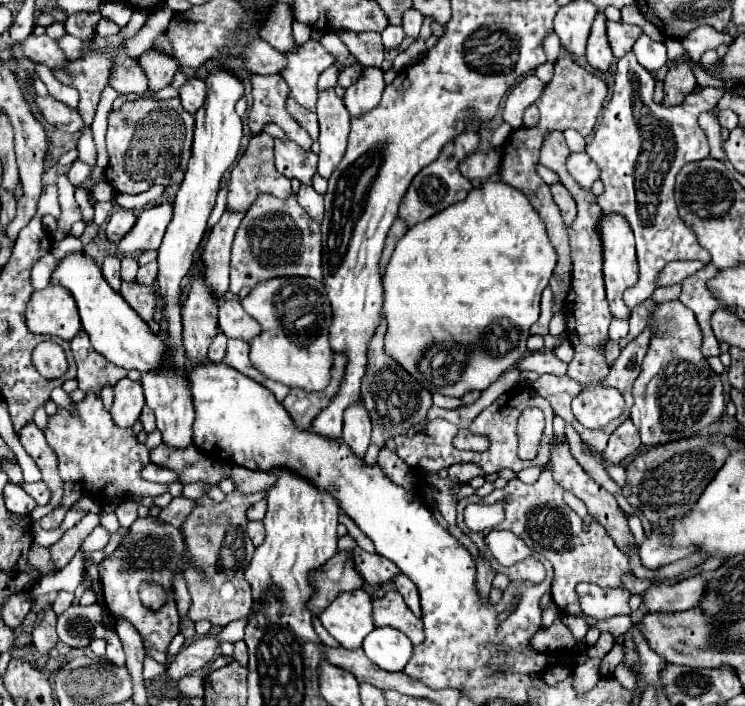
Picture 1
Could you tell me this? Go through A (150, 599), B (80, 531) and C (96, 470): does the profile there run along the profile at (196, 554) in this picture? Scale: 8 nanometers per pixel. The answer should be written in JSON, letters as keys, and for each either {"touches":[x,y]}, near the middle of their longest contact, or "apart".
{"A":"apart","B":"apart","C":"apart"}

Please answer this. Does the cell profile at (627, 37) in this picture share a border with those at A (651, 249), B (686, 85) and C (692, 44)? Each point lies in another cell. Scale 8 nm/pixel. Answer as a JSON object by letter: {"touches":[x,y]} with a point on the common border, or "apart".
{"A":{"touches":[623,55]},"B":"apart","C":"apart"}

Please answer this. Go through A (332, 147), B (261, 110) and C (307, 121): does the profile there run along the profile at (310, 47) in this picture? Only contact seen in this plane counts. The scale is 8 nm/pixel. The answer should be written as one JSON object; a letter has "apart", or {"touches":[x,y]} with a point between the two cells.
{"A":{"touches":[316,102]},"B":{"touches":[286,83]},"C":{"touches":[300,104]}}

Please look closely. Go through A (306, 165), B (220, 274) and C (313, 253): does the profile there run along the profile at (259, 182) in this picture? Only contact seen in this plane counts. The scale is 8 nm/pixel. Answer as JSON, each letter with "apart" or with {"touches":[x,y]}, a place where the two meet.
{"A":{"touches":[274,162]},"B":{"touches":[235,210]},"C":{"touches":[268,193]}}

